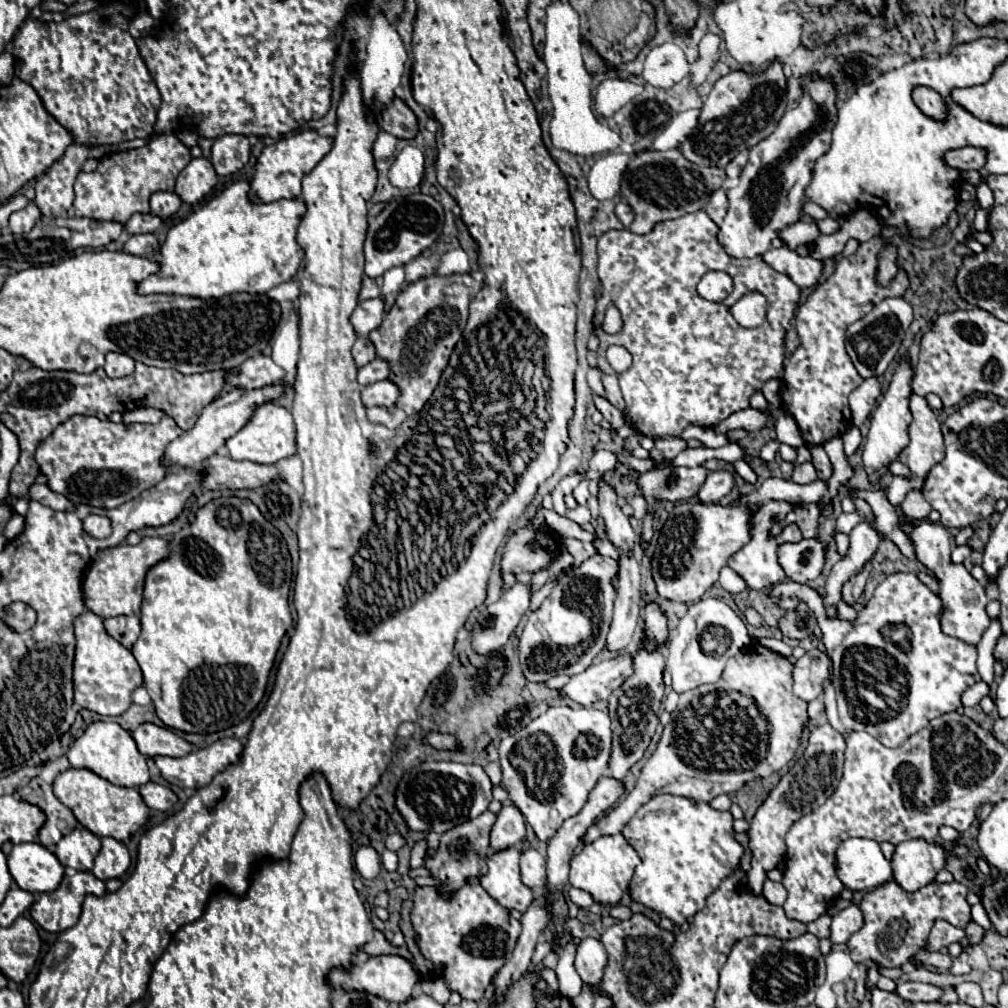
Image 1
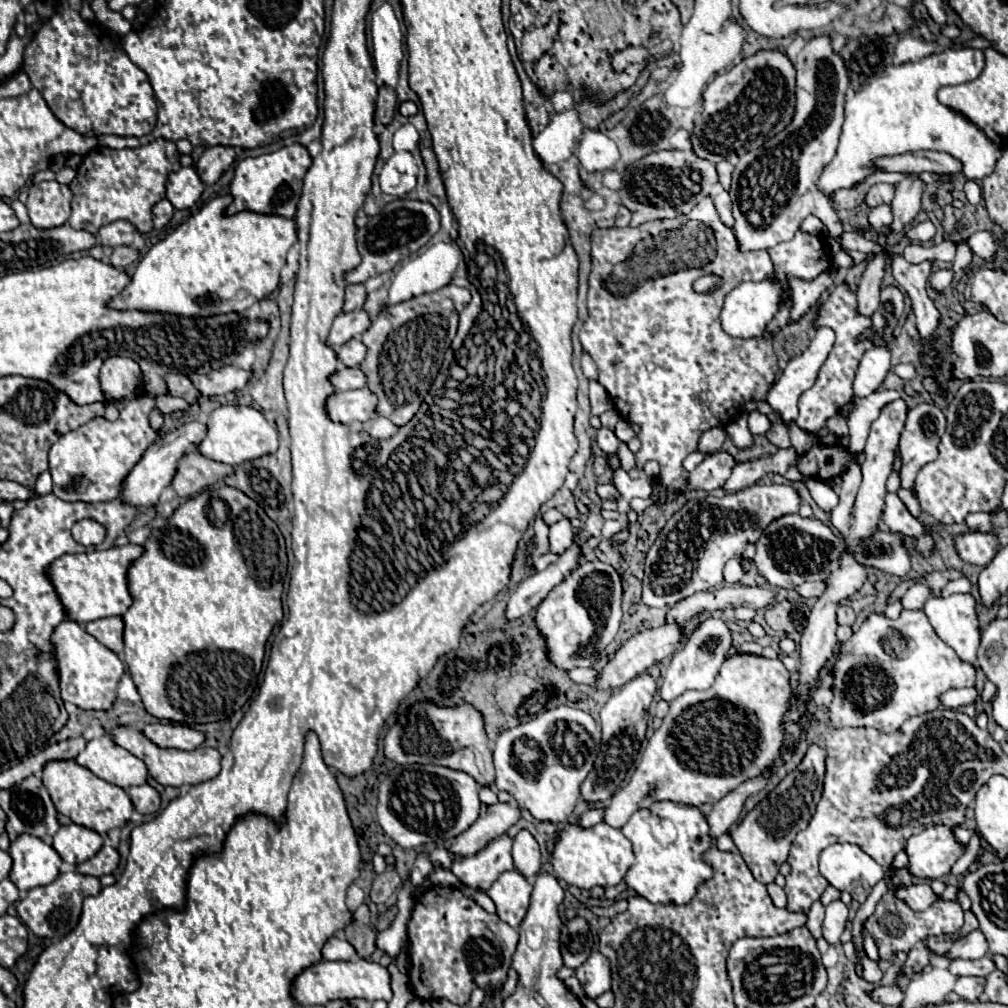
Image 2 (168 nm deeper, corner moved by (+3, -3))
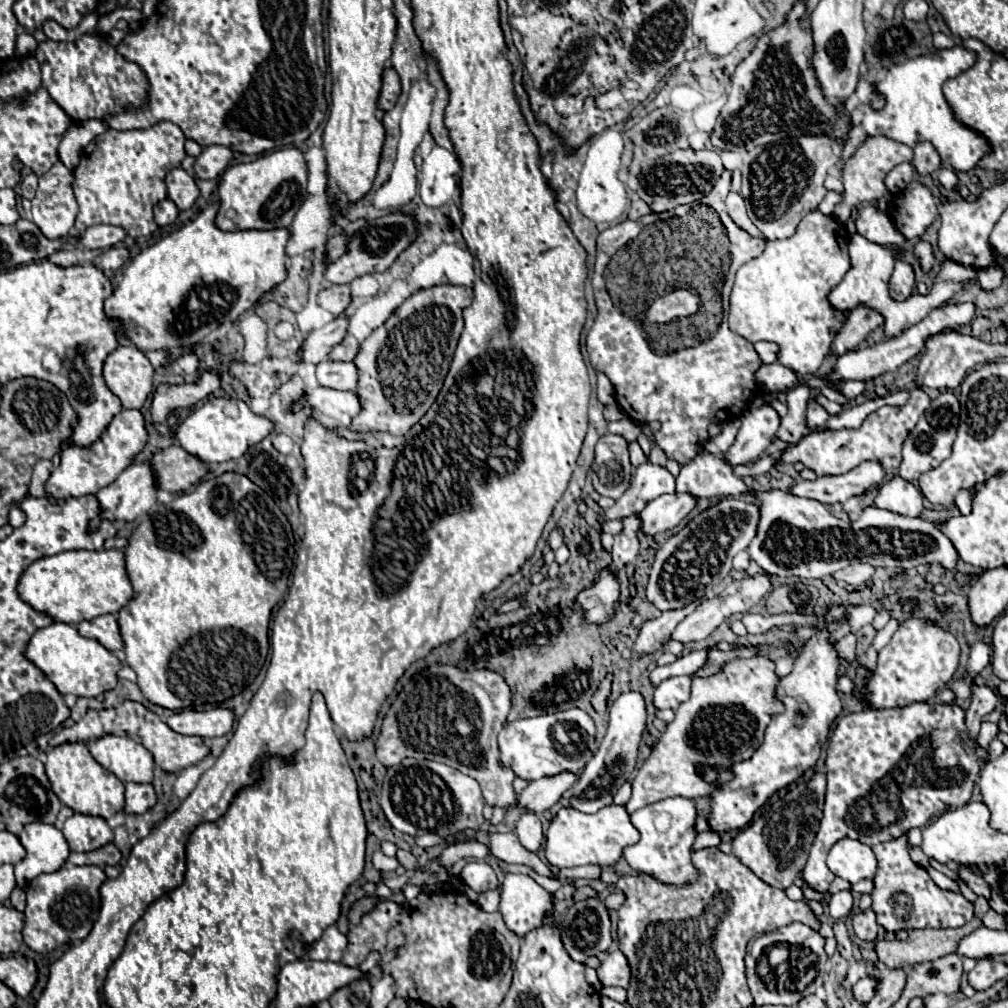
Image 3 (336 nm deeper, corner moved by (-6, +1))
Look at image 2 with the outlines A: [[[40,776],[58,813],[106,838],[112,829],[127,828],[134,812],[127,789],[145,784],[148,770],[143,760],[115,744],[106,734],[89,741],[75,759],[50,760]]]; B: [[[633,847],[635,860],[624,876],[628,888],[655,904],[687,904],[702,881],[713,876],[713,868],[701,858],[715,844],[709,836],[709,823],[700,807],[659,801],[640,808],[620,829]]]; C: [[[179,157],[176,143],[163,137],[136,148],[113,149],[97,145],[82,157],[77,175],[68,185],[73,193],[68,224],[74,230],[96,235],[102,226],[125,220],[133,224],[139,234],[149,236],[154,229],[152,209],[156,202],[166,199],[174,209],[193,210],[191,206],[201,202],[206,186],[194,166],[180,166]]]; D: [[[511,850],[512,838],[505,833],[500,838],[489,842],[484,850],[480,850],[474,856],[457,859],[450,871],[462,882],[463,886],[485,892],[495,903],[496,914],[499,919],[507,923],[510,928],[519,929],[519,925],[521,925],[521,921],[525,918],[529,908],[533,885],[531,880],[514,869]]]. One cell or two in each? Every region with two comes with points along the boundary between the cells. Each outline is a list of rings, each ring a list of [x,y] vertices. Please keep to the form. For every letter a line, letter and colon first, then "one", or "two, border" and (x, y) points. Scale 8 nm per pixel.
A: two, border (73, 759), (90, 769), (98, 777), (126, 790)
B: one
C: two, border (181, 167), (173, 171), (165, 180), (166, 198)
D: two, border (513, 869), (504, 871), (486, 892)

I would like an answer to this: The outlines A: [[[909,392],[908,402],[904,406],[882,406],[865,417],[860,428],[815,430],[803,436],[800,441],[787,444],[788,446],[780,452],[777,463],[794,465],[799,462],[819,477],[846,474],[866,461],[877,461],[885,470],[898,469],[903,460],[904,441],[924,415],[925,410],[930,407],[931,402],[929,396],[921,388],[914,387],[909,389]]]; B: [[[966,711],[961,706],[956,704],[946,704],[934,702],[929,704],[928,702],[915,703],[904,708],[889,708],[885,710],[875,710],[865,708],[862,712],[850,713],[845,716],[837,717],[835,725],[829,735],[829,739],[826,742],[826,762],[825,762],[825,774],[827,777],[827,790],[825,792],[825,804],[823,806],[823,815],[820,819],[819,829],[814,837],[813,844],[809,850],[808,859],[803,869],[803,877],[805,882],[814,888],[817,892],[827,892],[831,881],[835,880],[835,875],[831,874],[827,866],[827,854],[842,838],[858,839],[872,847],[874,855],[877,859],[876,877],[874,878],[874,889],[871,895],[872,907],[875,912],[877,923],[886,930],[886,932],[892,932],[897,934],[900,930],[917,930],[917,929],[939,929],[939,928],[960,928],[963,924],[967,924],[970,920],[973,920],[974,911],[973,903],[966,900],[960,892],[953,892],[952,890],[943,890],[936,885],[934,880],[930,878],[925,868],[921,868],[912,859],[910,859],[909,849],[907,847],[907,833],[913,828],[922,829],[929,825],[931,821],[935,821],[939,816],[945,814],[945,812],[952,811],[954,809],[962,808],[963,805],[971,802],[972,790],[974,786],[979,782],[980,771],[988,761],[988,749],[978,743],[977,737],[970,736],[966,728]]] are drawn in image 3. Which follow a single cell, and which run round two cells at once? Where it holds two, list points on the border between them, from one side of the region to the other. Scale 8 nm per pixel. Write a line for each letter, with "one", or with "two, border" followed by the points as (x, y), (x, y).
A: one
B: two, border (906, 835), (886, 840), (872, 847)

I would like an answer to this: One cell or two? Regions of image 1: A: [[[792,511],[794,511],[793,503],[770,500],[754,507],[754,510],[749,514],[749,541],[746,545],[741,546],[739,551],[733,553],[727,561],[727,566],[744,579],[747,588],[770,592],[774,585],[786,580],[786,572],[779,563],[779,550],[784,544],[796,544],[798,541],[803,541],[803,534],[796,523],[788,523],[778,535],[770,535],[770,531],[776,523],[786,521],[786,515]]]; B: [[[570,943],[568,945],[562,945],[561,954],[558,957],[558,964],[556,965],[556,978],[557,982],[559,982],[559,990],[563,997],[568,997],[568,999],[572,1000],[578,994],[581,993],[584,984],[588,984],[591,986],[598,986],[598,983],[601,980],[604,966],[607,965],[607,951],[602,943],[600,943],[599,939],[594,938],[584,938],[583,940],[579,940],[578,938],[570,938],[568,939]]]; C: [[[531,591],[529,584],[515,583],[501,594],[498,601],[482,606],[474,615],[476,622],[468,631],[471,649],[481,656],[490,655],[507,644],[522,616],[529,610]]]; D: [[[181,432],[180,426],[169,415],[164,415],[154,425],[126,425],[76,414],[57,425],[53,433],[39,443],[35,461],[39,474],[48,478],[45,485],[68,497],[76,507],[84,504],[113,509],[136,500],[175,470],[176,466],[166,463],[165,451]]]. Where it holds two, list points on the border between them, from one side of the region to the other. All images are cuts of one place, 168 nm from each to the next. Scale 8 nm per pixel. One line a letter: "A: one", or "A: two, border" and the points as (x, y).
A: one
B: two, border (580, 941), (576, 945), (573, 966), (584, 983)
C: one
D: one

